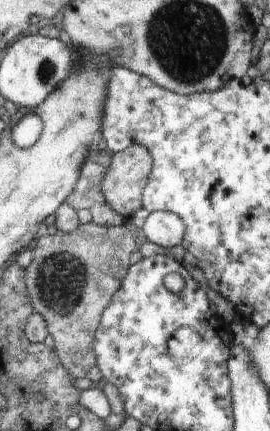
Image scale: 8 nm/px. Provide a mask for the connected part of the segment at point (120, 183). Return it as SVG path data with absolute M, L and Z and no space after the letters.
M136 144L116 151L112 154L111 160L109 170L105 172L105 178L101 180L101 191L110 208L128 218L128 214L144 207L143 192L150 179L149 174L153 167L153 160L147 148Z

